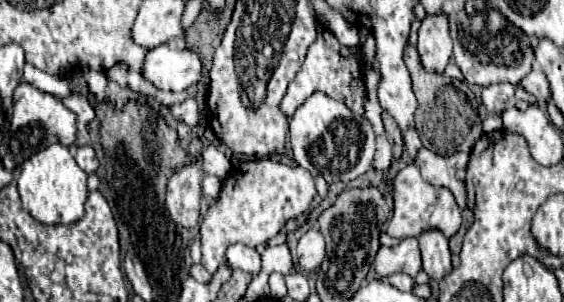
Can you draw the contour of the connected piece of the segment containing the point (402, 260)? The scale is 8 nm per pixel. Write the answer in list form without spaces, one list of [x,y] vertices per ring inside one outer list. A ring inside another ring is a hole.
[[[415,237],[403,239],[397,247],[381,245],[373,259],[373,267],[379,277],[387,277],[399,271],[415,277],[421,271],[421,255],[417,239]]]

